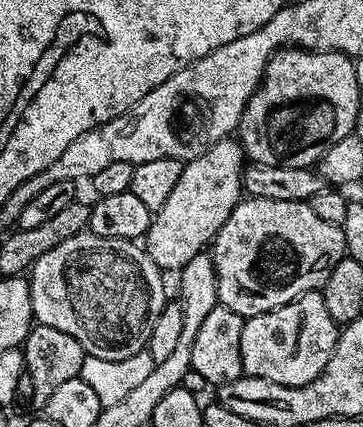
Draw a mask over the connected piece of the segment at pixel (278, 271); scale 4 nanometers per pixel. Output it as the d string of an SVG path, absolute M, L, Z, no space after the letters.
M247 196L235 205L229 220L221 224L209 253L217 272L218 305L237 312L246 320L322 288L325 280L329 280L329 272L333 272L335 265L345 257L347 249L343 227L318 218L308 203Z

